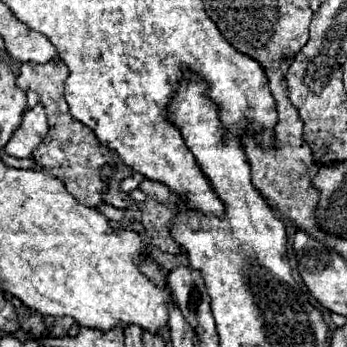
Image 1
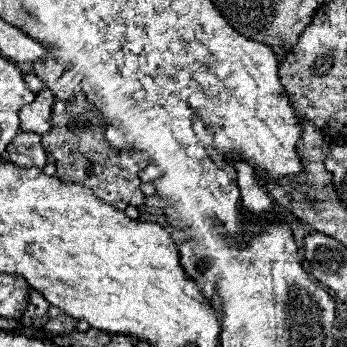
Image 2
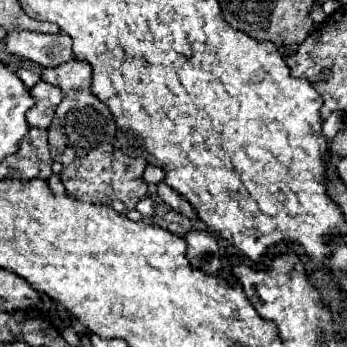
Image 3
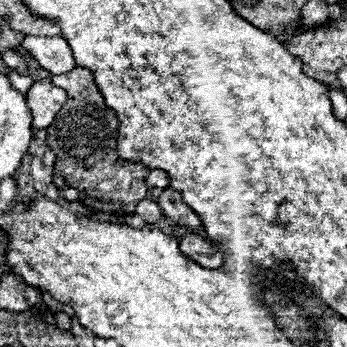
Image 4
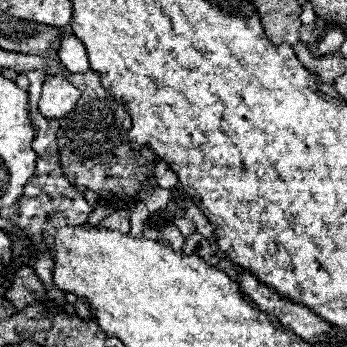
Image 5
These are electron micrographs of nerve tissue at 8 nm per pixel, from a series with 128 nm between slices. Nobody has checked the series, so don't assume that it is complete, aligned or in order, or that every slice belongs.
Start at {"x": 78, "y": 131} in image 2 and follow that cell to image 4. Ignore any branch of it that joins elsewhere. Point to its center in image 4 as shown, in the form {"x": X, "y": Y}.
{"x": 85, "y": 134}

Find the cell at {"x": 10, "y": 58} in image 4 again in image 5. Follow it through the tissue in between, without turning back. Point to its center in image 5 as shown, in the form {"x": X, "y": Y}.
{"x": 48, "y": 193}

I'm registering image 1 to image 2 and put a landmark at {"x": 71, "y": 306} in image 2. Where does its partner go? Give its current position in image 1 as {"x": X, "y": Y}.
{"x": 64, "y": 314}

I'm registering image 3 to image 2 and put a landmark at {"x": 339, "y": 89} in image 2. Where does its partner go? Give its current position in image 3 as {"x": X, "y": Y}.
{"x": 346, "y": 98}

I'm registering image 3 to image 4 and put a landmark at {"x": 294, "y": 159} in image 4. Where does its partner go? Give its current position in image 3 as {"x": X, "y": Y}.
{"x": 294, "y": 165}

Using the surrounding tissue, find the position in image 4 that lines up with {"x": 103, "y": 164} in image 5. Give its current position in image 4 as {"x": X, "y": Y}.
{"x": 94, "y": 164}

